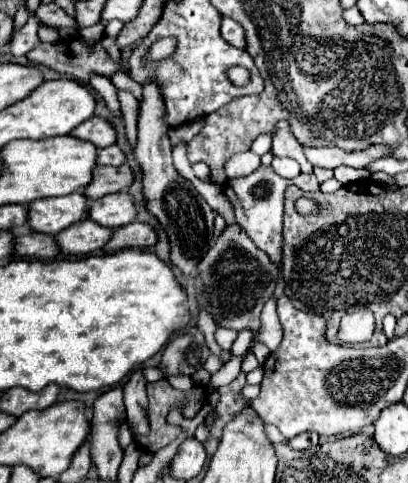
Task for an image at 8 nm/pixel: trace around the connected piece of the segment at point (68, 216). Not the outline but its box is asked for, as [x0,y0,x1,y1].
[27,193,87,235]

